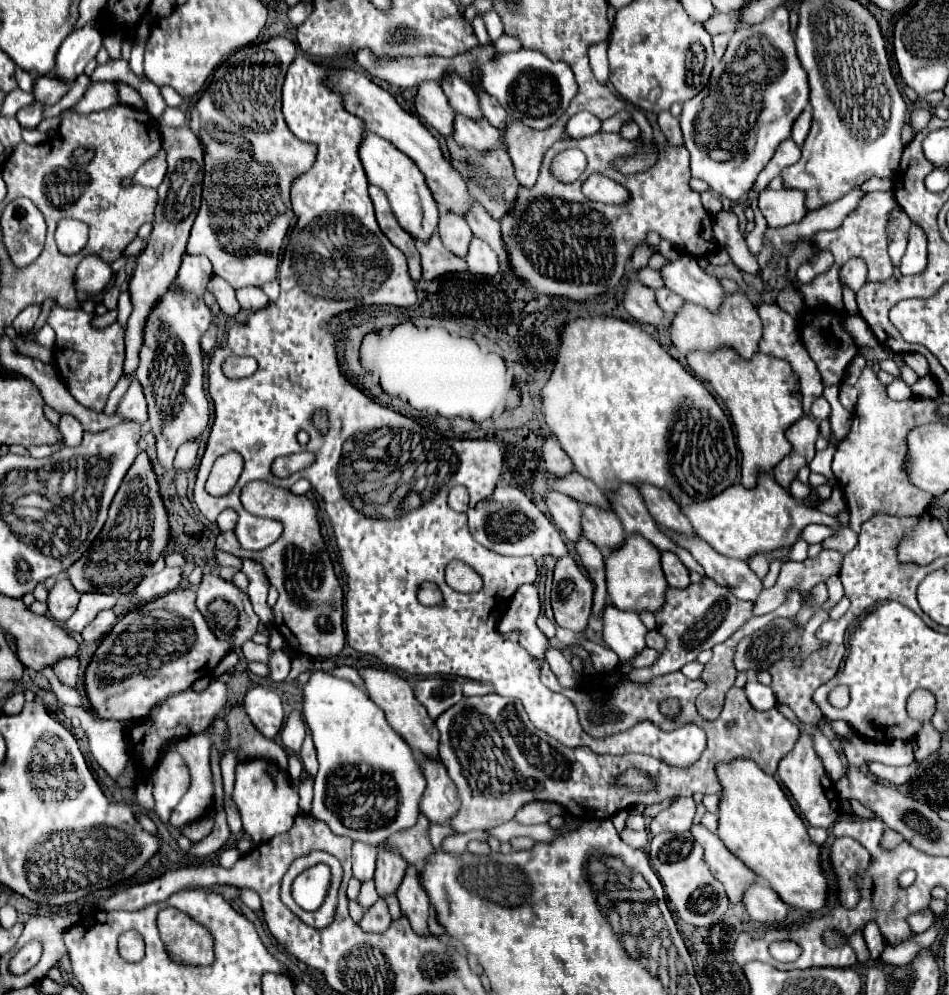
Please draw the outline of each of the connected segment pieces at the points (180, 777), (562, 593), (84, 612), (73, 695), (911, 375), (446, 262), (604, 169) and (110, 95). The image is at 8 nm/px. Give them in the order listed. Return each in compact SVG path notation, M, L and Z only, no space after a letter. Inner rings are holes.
M167 751L155 765L155 811L163 823L169 823L173 807L181 801L189 787L189 771L185 761L175 753Z
M565 555L555 565L551 589L551 605L557 625L567 627L575 633L585 631L591 615L591 601L593 601L591 579L569 555Z
M87 593L87 595L81 595L81 601L79 601L79 607L75 609L75 613L71 615L71 619L67 619L67 627L71 631L77 631L81 633L83 627L95 619L95 615L103 609L113 609L117 597L115 595L105 595L105 593Z
M45 668L42 674L49 680L50 686L59 702L66 705L71 704L73 706L83 706L83 704L85 703L84 696L76 689L63 684L55 676L52 668Z
M895 355L893 357L893 361L897 363L897 367L899 367L899 371L901 371L901 379L911 387L919 377L917 377L916 373L914 371L911 371L911 369L907 369L905 367L905 363L903 363L903 359L901 359L901 355Z
M431 235L427 243L421 243L421 239L415 239L417 251L421 255L421 267L423 267L423 277L433 279L449 271L465 271L465 259L451 255L439 239L439 235Z
M597 133L583 139L559 141L547 151L535 187L521 185L515 207L499 219L503 243L507 243L507 255L511 255L511 267L515 267L519 279L539 293L583 301L619 287L631 251L637 243L645 241L647 231L657 231L677 249L689 249L689 255L701 257L715 249L711 215L703 209L699 193L689 187L691 171L687 149L671 145L659 149L657 165L645 173L625 177L611 169L615 157L633 155L637 147L639 141L625 141L619 133ZM571 147L581 149L589 165L575 183L567 185L555 181L549 169L553 157ZM591 173L601 173L623 185L629 199L621 205L587 199L581 187Z
M91 83L85 91L85 95L71 107L77 115L89 115L93 111L107 109L117 103L117 93L111 83Z

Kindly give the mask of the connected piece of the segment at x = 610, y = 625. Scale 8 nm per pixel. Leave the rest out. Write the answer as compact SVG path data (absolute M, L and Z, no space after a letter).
M613 605L603 609L603 639L621 661L631 659L645 647L645 633L647 629L639 615L619 611Z

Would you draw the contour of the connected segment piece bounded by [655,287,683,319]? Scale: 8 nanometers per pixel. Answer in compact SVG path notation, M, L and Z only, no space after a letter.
M661 287L661 289L655 291L655 299L657 299L659 307L667 313L669 319L677 313L677 309L679 309L681 303L683 303L683 299L681 299L679 295L675 295L671 289L665 289L665 287Z

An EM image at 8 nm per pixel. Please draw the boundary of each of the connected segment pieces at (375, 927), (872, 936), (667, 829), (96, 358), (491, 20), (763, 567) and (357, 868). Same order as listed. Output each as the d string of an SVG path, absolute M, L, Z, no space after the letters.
M379 899L371 909L365 911L363 919L359 921L359 927L363 931L371 931L371 933L381 933L389 927L391 923L391 915L389 915L389 909L385 905L383 899Z
M868 923L863 931L863 936L869 950L882 950L883 953L886 942L876 923Z
M677 797L665 811L651 819L649 831L653 837L659 833L683 833L691 827L693 815L695 815L693 797Z
M53 307L47 317L47 325L51 325L57 333L55 369L59 371L63 383L83 407L91 411L103 411L111 389L121 377L121 367L125 359L123 329L119 323L113 323L105 329L93 329L89 321L91 317L83 309L71 311L63 307Z
M495 11L485 12L481 14L481 17L492 41L497 40L503 35L503 24Z
M755 553L755 555L747 561L747 565L759 575L759 579L763 579L763 577L767 575L767 571L769 571L769 559L767 559L767 553Z
M353 841L353 847L351 847L353 875L355 875L359 881L369 881L369 879L373 879L375 857L377 857L377 849L375 849L375 847L367 847L365 843L355 843L355 841Z

